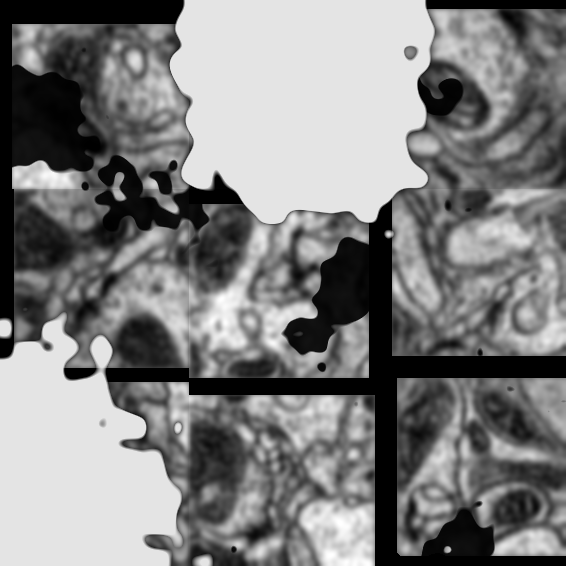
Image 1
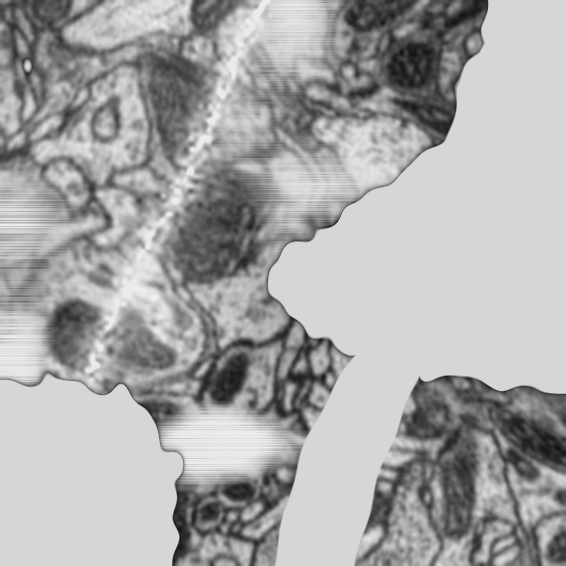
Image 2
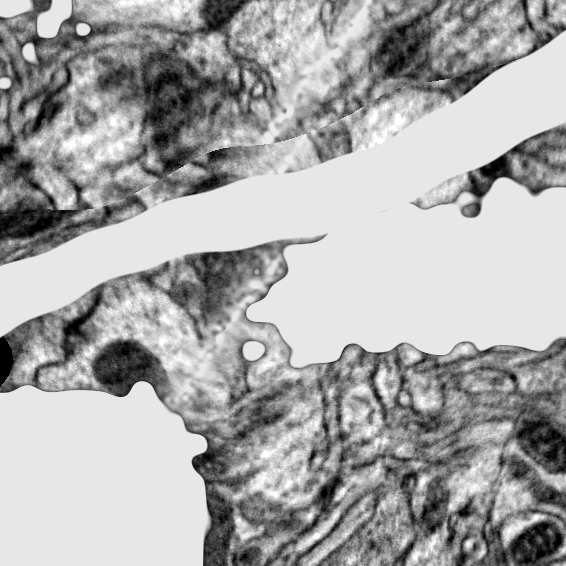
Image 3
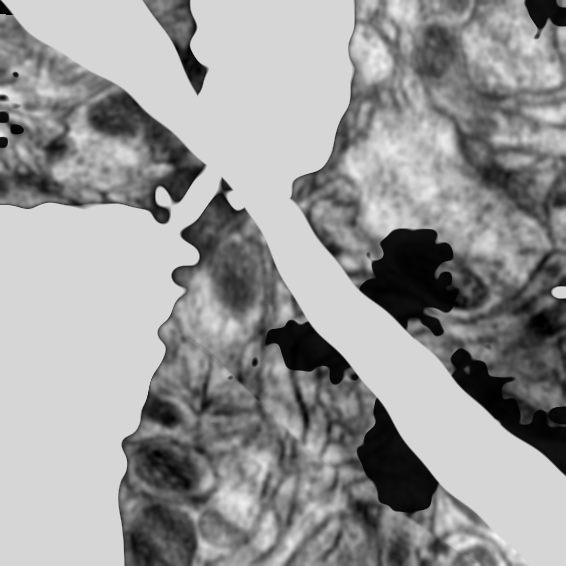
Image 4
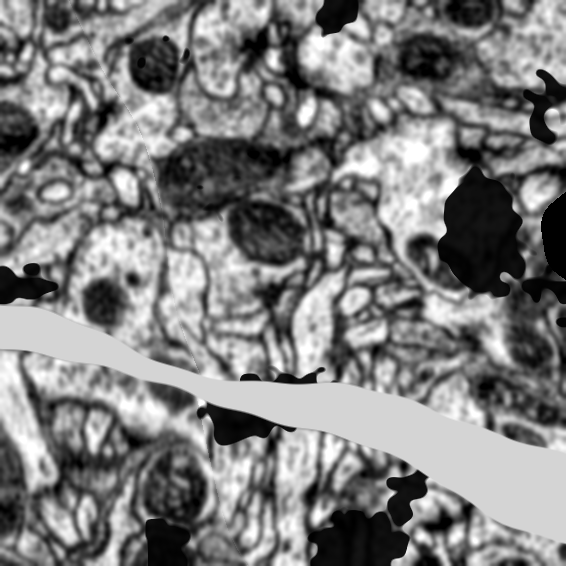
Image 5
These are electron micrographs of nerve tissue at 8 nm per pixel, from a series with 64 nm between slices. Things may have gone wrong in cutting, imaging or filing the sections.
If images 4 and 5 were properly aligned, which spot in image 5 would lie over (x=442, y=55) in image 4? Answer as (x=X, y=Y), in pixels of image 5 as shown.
(x=447, y=62)

